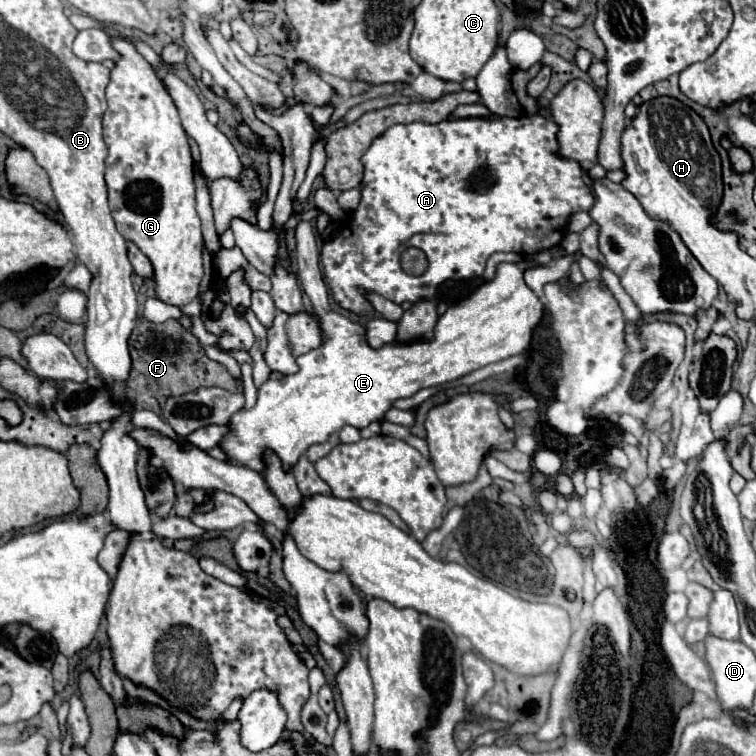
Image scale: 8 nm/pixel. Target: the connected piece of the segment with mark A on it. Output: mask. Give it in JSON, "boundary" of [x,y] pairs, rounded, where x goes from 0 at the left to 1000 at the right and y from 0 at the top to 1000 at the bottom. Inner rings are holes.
{"boundary":[[[698,152],[698,155],[688,155],[688,157],[672,157],[672,155],[646,155],[646,157],[590,157],[585,163],[569,165],[569,163],[540,163],[540,165],[519,165],[516,171],[511,171],[505,179],[500,179],[492,192],[487,194],[487,200],[479,208],[481,216],[481,234],[476,239],[476,271],[471,279],[463,282],[458,300],[452,306],[447,306],[444,311],[439,311],[437,316],[431,316],[423,340],[426,340],[426,353],[429,353],[429,364],[431,364],[431,374],[439,385],[442,398],[458,409],[466,411],[471,417],[492,417],[495,409],[489,403],[489,398],[484,396],[484,388],[500,388],[521,401],[553,401],[556,396],[574,396],[577,393],[577,380],[593,369],[601,372],[614,372],[614,369],[630,369],[638,366],[640,353],[643,353],[643,343],[651,335],[659,332],[677,332],[685,337],[706,337],[717,329],[728,329],[733,324],[738,324],[743,319],[743,313],[749,311],[749,298],[754,284],[765,282],[765,279],[780,279],[786,271],[786,258],[780,253],[780,247],[770,239],[770,224],[762,213],[749,210],[735,205],[738,200],[738,187],[735,187],[735,173],[738,165],[730,157],[720,157],[714,152]],[[540,327],[553,327],[563,335],[566,340],[566,356],[561,364],[556,366],[545,366],[537,364],[529,353],[529,335]]]}

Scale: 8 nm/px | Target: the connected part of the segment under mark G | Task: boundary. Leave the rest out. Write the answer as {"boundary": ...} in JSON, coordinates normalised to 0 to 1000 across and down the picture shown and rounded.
{"boundary":[[[148,52],[151,65],[161,70],[148,91],[148,102],[140,118],[143,144],[138,149],[138,187],[143,192],[140,208],[140,245],[146,279],[153,292],[153,303],[167,319],[183,324],[183,329],[198,343],[204,353],[206,393],[220,403],[243,406],[265,388],[265,372],[270,366],[267,343],[267,306],[265,287],[257,266],[257,237],[254,237],[254,202],[249,179],[241,171],[233,139],[209,107],[198,83],[180,70],[177,60],[161,52]]]}

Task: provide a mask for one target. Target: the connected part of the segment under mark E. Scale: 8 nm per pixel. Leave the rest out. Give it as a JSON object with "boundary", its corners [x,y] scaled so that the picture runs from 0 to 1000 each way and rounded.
{"boundary":[[[397,292],[392,298],[392,343],[394,343],[394,366],[399,372],[402,388],[410,393],[423,438],[426,438],[426,456],[415,464],[407,464],[392,475],[397,491],[373,501],[354,501],[347,515],[341,515],[341,530],[333,541],[317,541],[304,554],[304,573],[296,575],[291,583],[291,594],[302,602],[302,612],[312,612],[320,618],[331,618],[341,626],[352,623],[349,602],[352,597],[362,597],[373,612],[373,620],[384,623],[397,602],[418,586],[429,586],[439,573],[450,570],[455,562],[466,562],[471,567],[481,567],[492,557],[508,552],[508,546],[521,536],[524,528],[545,525],[550,517],[563,512],[587,509],[614,499],[640,483],[659,480],[677,470],[690,470],[704,448],[704,435],[717,422],[717,401],[712,393],[696,380],[693,374],[693,356],[709,348],[661,348],[656,366],[638,380],[632,380],[619,396],[598,403],[577,427],[577,443],[569,451],[550,451],[550,454],[516,454],[503,462],[492,462],[484,454],[481,433],[476,427],[466,427],[460,419],[439,411],[434,401],[434,382],[423,361],[421,351],[421,327],[418,313],[413,306],[410,292]]]}

